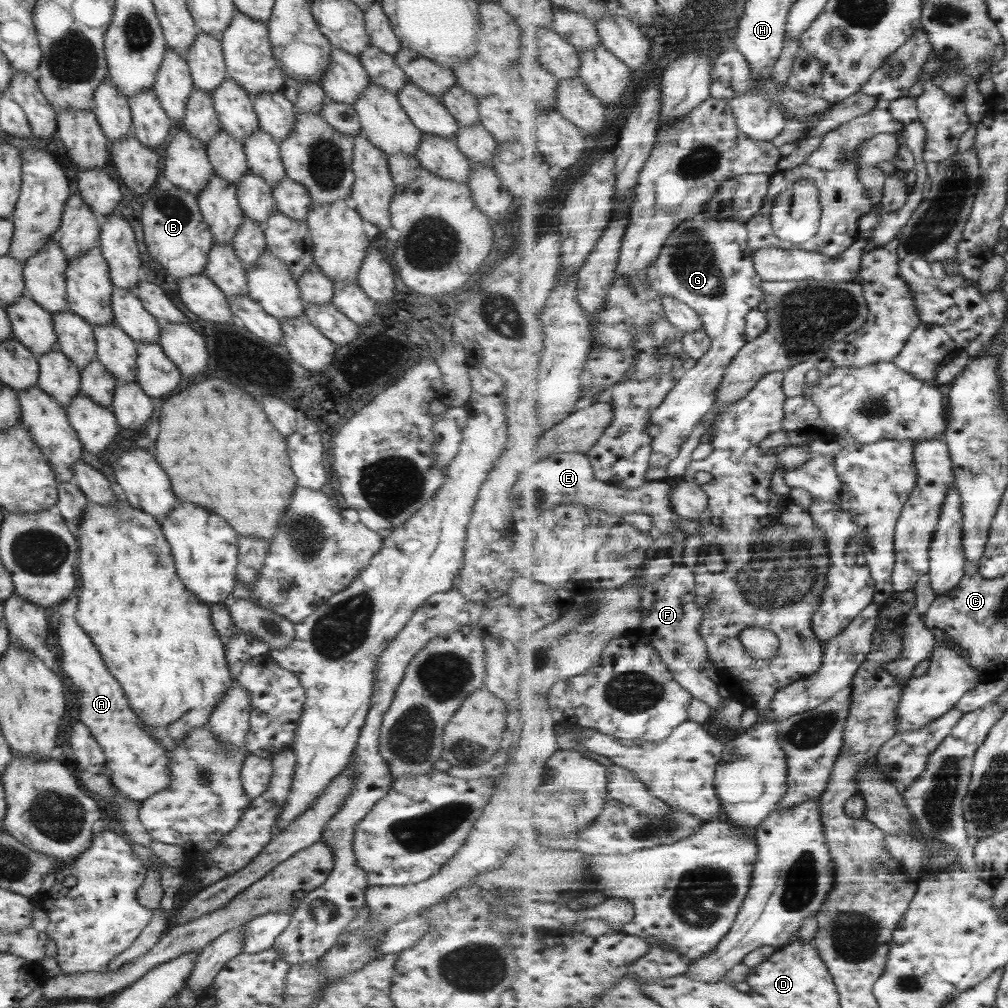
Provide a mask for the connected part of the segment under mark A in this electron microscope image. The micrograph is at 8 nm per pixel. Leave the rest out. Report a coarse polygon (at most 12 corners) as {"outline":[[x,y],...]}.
{"outline":[[74,616],[56,632],[79,718],[111,782],[148,800],[171,781],[123,688]]}

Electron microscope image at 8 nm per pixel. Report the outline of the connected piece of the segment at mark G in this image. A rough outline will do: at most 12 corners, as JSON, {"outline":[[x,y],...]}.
{"outline":[[699,214],[649,268],[712,350],[652,415],[668,467],[718,402],[765,299],[746,222]]}

